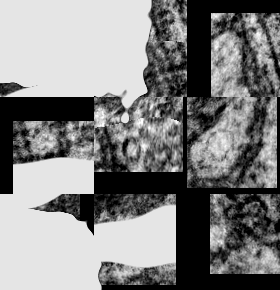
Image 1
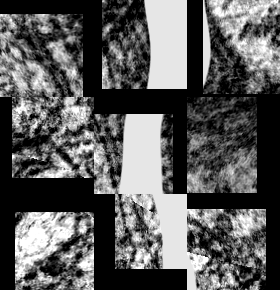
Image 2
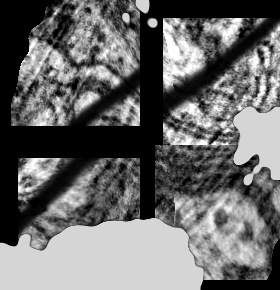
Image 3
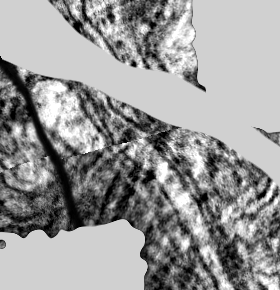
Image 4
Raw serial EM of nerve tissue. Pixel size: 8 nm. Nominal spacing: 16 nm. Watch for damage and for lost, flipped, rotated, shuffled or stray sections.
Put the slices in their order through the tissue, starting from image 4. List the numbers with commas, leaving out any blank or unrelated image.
4, 3, 2, 1

